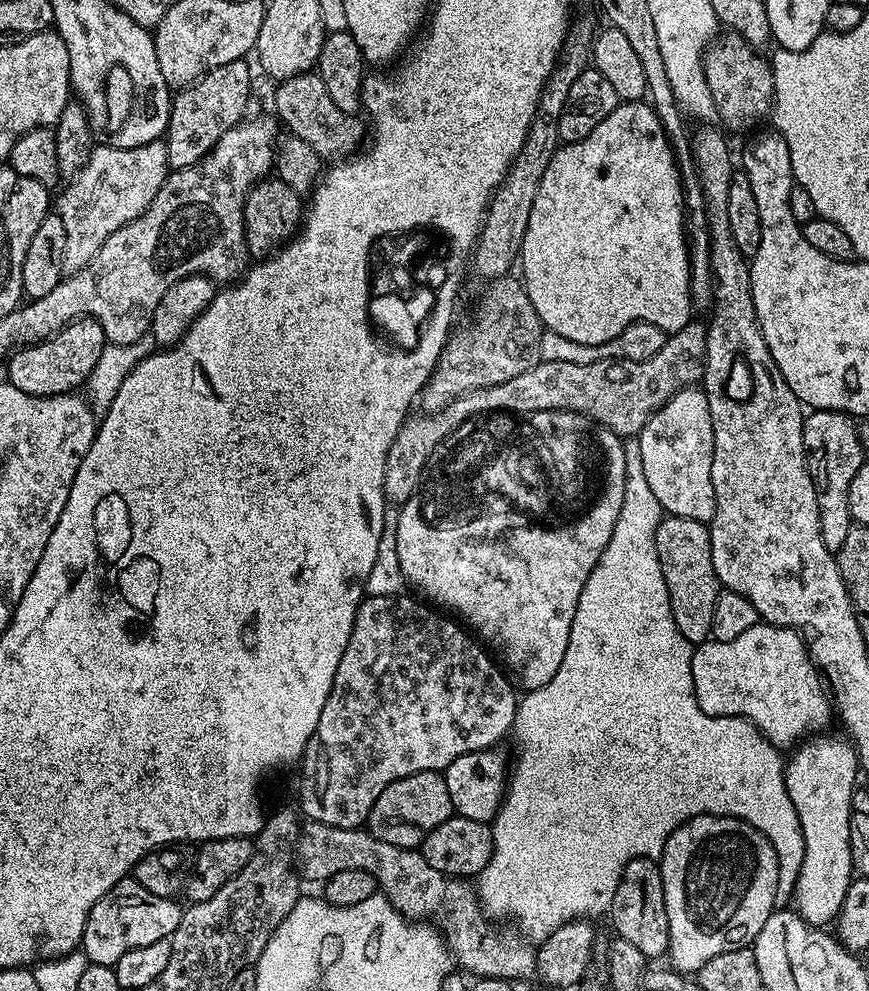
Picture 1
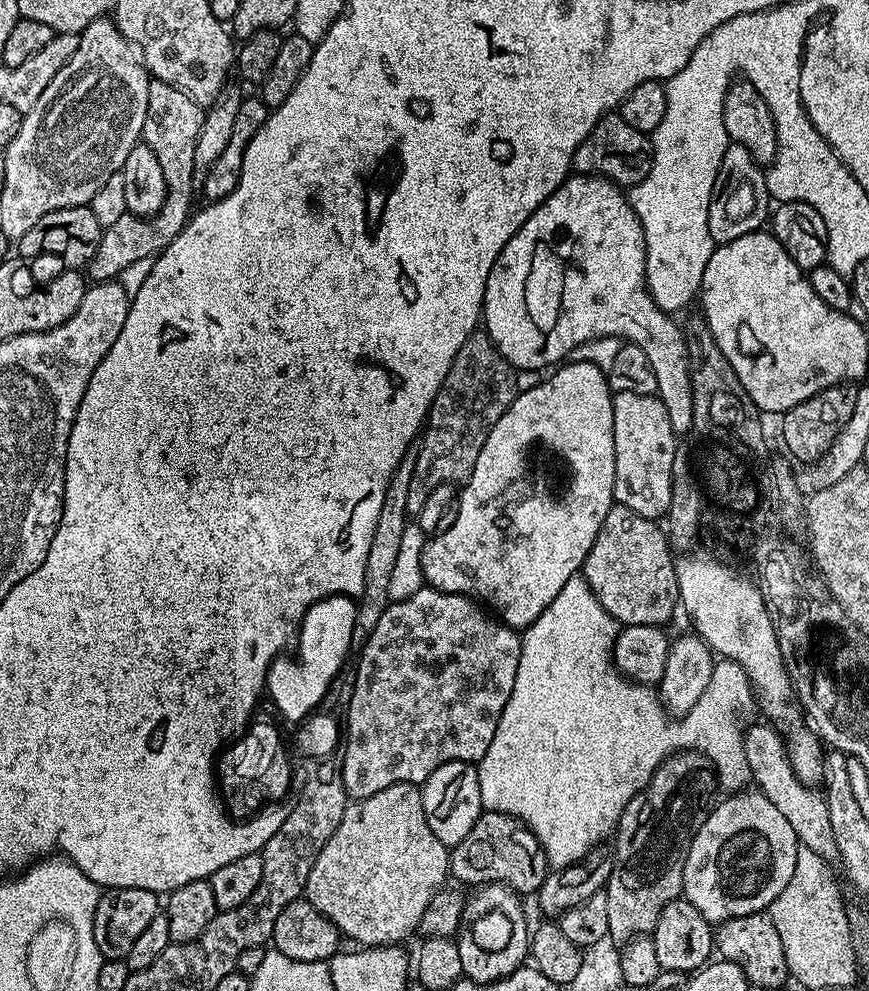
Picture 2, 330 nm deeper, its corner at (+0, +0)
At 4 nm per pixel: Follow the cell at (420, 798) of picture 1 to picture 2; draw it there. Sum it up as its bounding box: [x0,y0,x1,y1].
[304,784,450,948]

